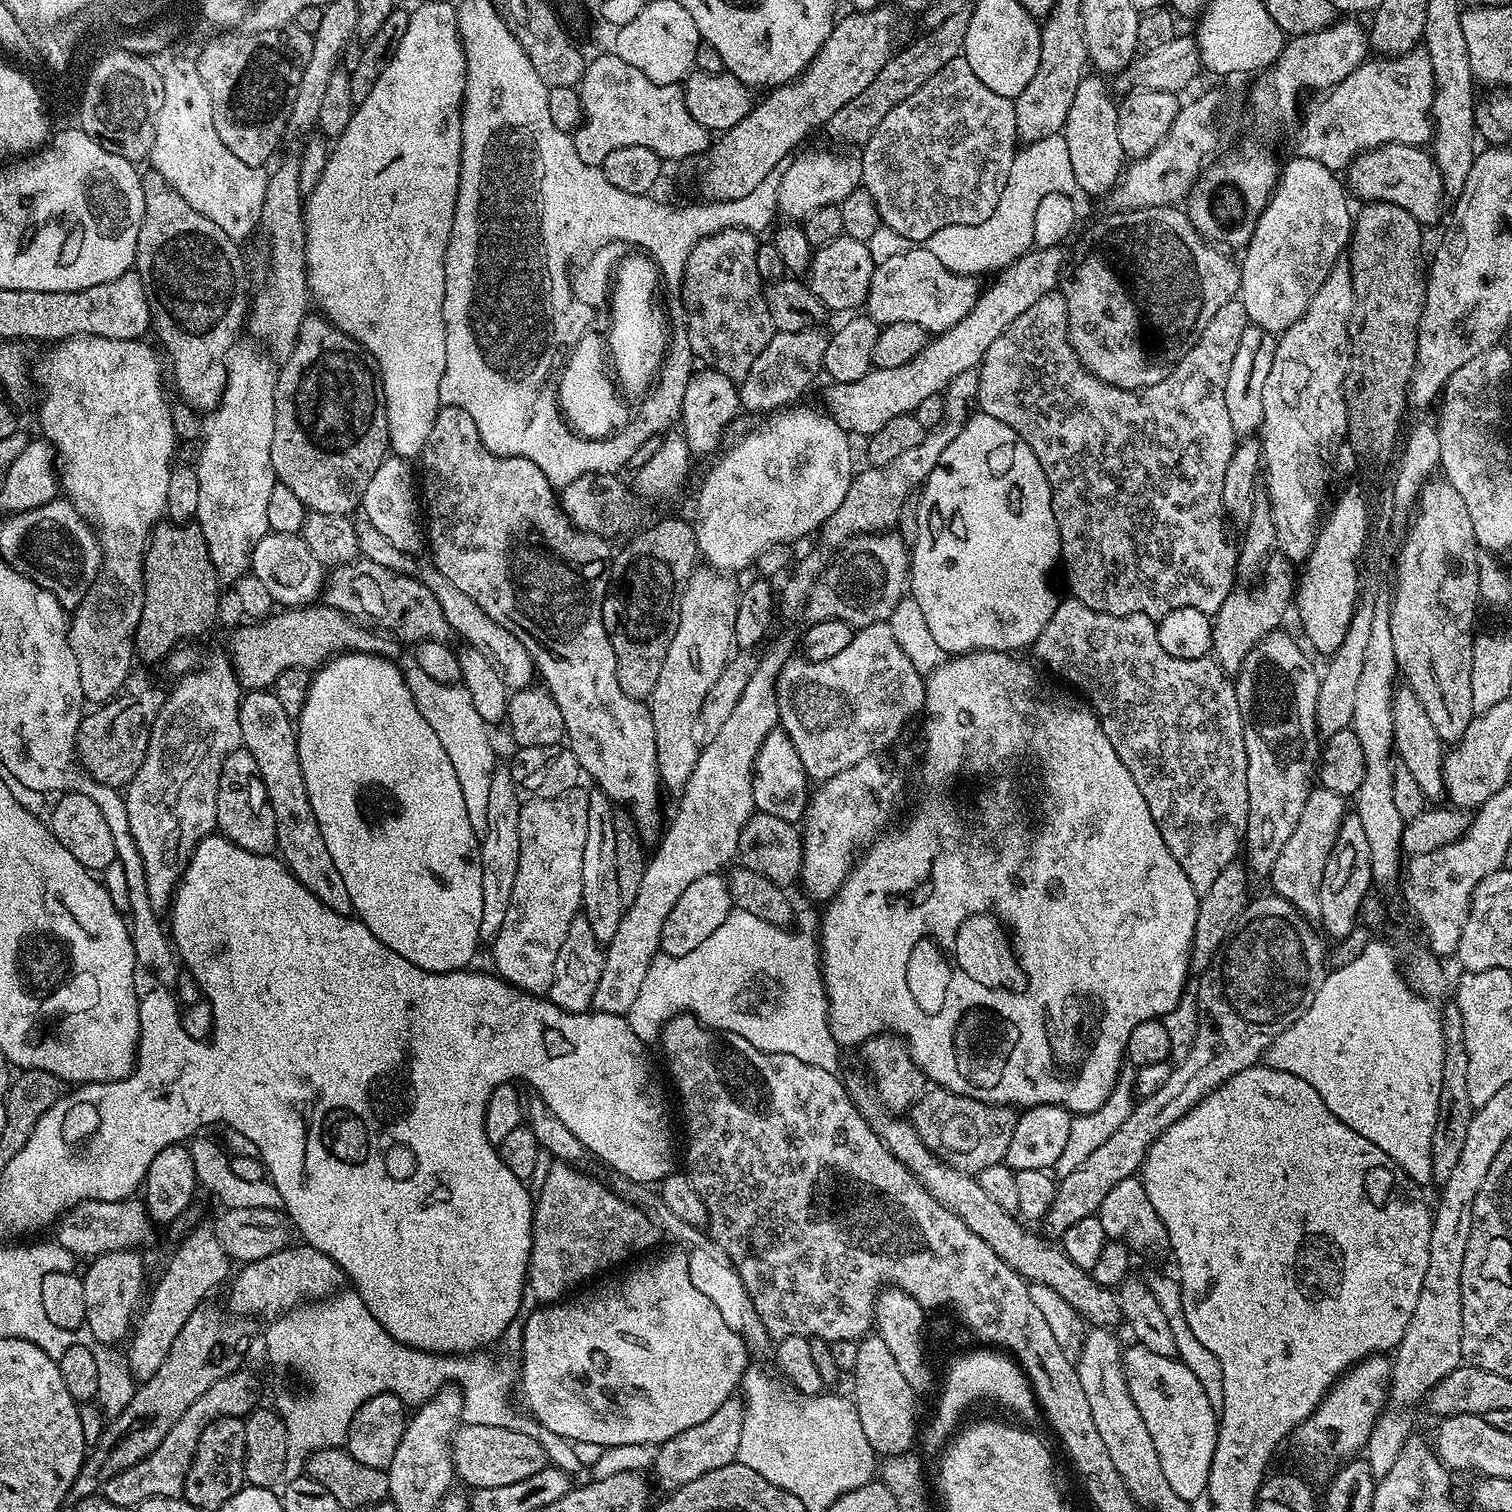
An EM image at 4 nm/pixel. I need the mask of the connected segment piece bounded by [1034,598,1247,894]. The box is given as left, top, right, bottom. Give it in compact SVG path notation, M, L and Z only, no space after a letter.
M1071 598L1061 599L1054 610L1054 618L1046 622L1046 630L1038 634L1034 651L1036 656L1056 676L1069 680L1073 689L1079 690L1086 697L1087 703L1092 705L1092 711L1100 720L1106 738L1110 738L1110 746L1114 746L1114 754L1130 770L1134 782L1138 782L1138 790L1142 790L1142 798L1146 798L1146 806L1150 806L1150 814L1174 858L1178 858L1178 866L1186 870L1186 878L1190 878L1190 886L1194 886L1197 894L1210 890L1210 885L1218 879L1218 874L1226 870L1228 864L1233 863L1241 855L1244 835L1247 826L1247 786L1246 786L1246 746L1244 745L1244 725L1246 718L1238 710L1235 683L1230 679L1229 673L1220 669L1219 664L1211 655L1202 658L1174 658L1162 650L1156 633L1157 621L1151 616L1143 616L1135 612L1129 616L1115 616L1105 612L1090 610L1082 602Z

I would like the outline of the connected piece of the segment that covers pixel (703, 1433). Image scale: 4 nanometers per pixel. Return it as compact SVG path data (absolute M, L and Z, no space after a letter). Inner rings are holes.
M733 1398L722 1402L706 1422L698 1422L698 1426L690 1426L690 1430L682 1430L682 1434L659 1445L654 1465L657 1482L664 1490L681 1488L686 1482L694 1482L694 1478L702 1478L702 1474L710 1470L718 1470L718 1466L733 1463L738 1454L738 1438L742 1438L743 1417L743 1399Z

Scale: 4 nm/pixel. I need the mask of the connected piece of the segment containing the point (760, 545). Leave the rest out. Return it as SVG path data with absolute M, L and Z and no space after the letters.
M789 406L783 410L777 411L775 414L769 415L768 420L761 428L756 428L752 433L741 435L740 440L712 469L708 472L708 477L700 484L700 493L696 496L696 520L694 519L694 527L696 529L696 550L702 557L703 563L709 568L716 569L717 572L725 574L735 573L736 556L740 560L745 560L748 566L755 565L756 559L767 548L772 545L784 544L791 545L791 540L800 540L803 536L815 533L826 522L826 518L830 518L830 514L834 514L834 510L838 510L838 506L842 506L842 498L846 498L846 490L850 490L850 482L854 475L854 467L852 468L852 444L849 433L842 430L842 426L838 426L838 422L834 422L827 411L819 410L815 412L812 408L800 408L801 406Z

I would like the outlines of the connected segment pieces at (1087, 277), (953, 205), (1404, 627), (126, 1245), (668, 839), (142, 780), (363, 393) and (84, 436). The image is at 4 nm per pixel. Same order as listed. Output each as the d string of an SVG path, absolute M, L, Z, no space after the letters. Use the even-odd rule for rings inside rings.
M1154 206L1153 208L1133 208L1131 210L1112 210L1109 216L1104 216L1101 220L1096 220L1088 228L1088 233L1084 236L1084 253L1080 256L1080 261L1071 268L1063 277L1059 285L1059 292L1066 300L1066 310L1068 311L1068 341L1072 347L1072 353L1080 359L1080 364L1090 374L1094 374L1104 384L1109 384L1115 388L1124 388L1128 392L1135 392L1137 388L1154 386L1162 382L1172 373L1172 368L1184 357L1184 353L1196 343L1196 338L1200 334L1200 329L1226 302L1237 299L1240 290L1240 264L1236 260L1232 261L1227 256L1227 251L1213 246L1209 241L1200 235L1200 231L1193 226L1188 217L1187 211L1180 206Z
M962 54L954 62L946 62L926 86L914 90L910 98L898 102L882 122L870 134L859 153L860 183L874 198L883 227L902 234L910 242L931 241L946 226L981 224L994 214L1002 190L1006 190L1006 178L1010 178L1010 166L1018 151L1018 137L1014 122L1015 103L1002 94L994 94L983 82L978 82L970 62Z
M1433 478L1428 481L1420 490L1420 497L1416 499L1414 511L1411 513L1412 521L1408 524L1408 529L1404 532L1404 541L1400 544L1400 549L1396 552L1396 577L1392 580L1392 596L1388 605L1390 614L1390 636L1394 638L1394 654L1396 666L1403 683L1414 690L1418 702L1422 702L1422 707L1430 717L1430 723L1434 730L1438 730L1438 738L1443 740L1445 745L1455 745L1456 741L1466 734L1466 726L1470 726L1473 716L1477 715L1474 706L1474 690L1470 686L1470 674L1472 673L1472 623L1476 620L1476 606L1481 603L1479 594L1478 578L1478 545L1474 538L1474 522L1470 522L1470 510L1466 510L1466 502L1462 502L1462 494L1450 486L1450 482L1443 478Z
M129 1198L114 1202L87 1200L60 1217L54 1228L54 1240L77 1258L95 1258L106 1252L143 1249L143 1244L148 1244L152 1240L152 1229L154 1223L143 1199Z
M780 640L768 653L759 657L754 674L747 684L746 690L742 690L742 698L734 705L730 718L705 743L700 750L700 757L686 782L686 786L679 793L680 809L676 817L670 820L666 831L661 835L655 845L656 853L647 857L642 883L634 902L627 905L622 922L618 922L618 931L614 938L604 948L604 965L602 966L602 978L598 978L598 990L594 990L592 1008L597 1012L627 1016L630 1006L634 1006L638 998L638 990L646 979L646 970L650 970L650 962L660 951L660 939L662 938L662 922L666 922L666 914L674 910L674 902L682 898L686 886L697 878L706 878L706 874L714 874L727 869L737 859L740 850L740 835L742 826L754 815L752 803L752 771L754 762L758 758L758 750L762 742L766 742L766 734L774 730L780 723L778 714L778 702L776 701L776 680L780 676L785 664L793 655L792 644L788 640Z
M227 655L212 656L199 667L179 677L165 695L162 710L156 716L150 730L146 758L138 766L138 774L126 785L123 793L126 802L126 818L130 818L130 834L138 842L138 854L142 854L142 866L146 866L146 894L150 894L150 906L164 910L176 895L176 886L192 861L194 850L207 836L217 831L218 782L222 774L222 762L234 749L241 747L240 698L242 689L236 672Z
M320 314L305 316L298 338L294 342L294 350L289 356L283 357L276 374L276 397L274 398L274 443L270 445L270 462L274 466L274 474L279 483L290 486L294 494L304 504L309 513L336 514L348 516L356 508L361 507L366 486L370 486L370 478L374 478L374 470L382 466L385 456L389 455L388 443L388 419L386 418L386 402L384 401L384 388L380 384L380 373L377 371L376 362L369 352L364 349L357 340L350 338L342 330L338 330Z
M71 336L69 340L55 341L54 346L49 347L52 349L50 349L49 352L37 362L37 364L36 361L34 364L35 383L37 380L37 382L40 383L41 390L44 391L44 393L42 393L40 396L40 428L42 431L44 431L41 433L43 439L47 440L48 443L52 445L53 449L55 449L54 456L58 461L59 487L62 489L63 495L67 497L67 499L71 500L72 505L76 507L77 512L79 512L80 515L85 518L90 518L91 523L94 525L94 531L100 541L100 551L102 553L102 572L105 572L105 574L108 575L103 576L103 574L100 574L95 577L94 583L96 583L96 589L94 589L93 592L85 598L84 604L77 606L76 613L74 611L71 613L70 623L68 625L68 641L74 650L74 654L78 658L78 666L80 667L80 673L82 674L82 690L84 691L84 699L85 701L91 702L96 706L113 699L113 697L115 697L117 693L123 689L120 687L122 687L128 680L128 671L130 671L132 668L132 660L134 664L134 657L136 656L136 641L134 637L136 635L136 631L138 630L138 622L142 618L142 598L144 597L144 550L148 546L148 537L152 535L153 528L155 528L157 524L161 523L162 517L166 512L166 489L170 482L170 474L172 473L172 469L174 467L174 459L172 460L172 455L175 454L176 446L178 446L178 439L174 430L174 422L171 421L172 410L170 407L170 399L168 400L167 394L164 393L164 376L162 373L160 373L160 360L158 357L156 357L155 350L152 349L150 345L144 343L145 341L143 339L119 340L118 338L98 338L97 336Z

